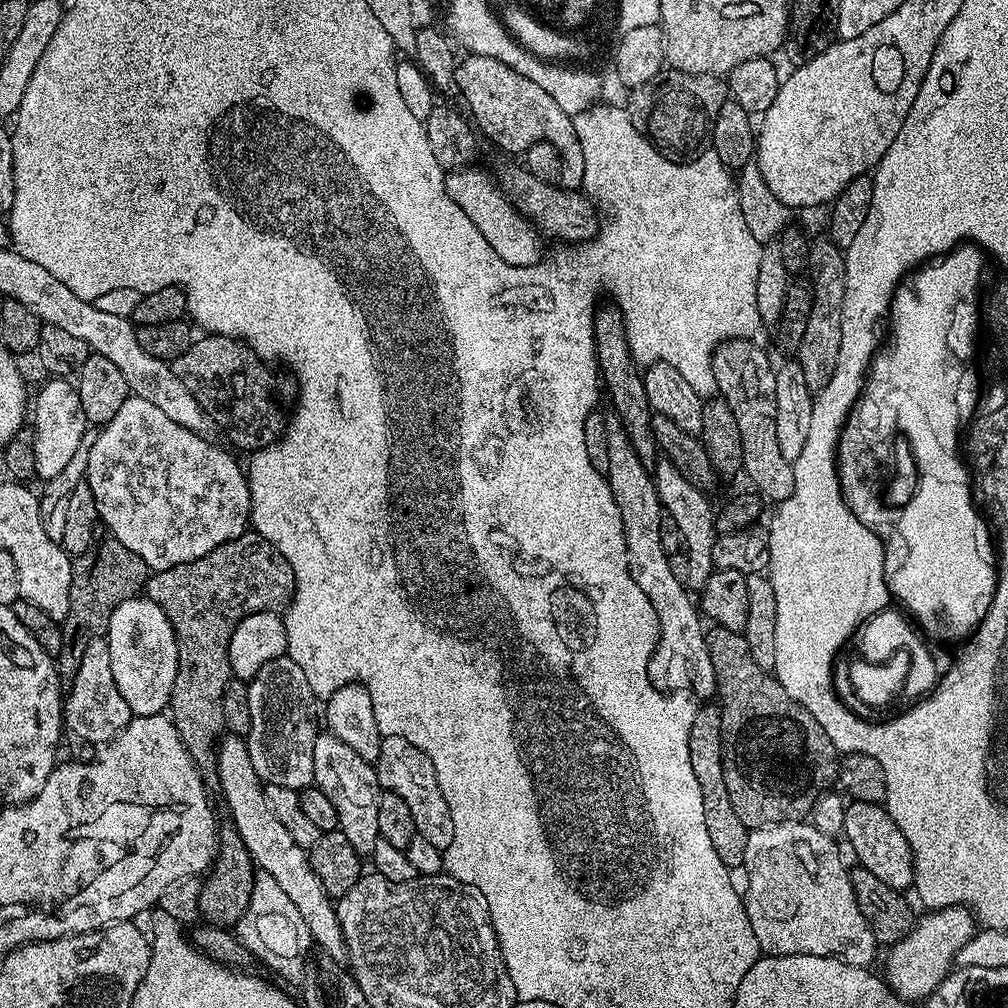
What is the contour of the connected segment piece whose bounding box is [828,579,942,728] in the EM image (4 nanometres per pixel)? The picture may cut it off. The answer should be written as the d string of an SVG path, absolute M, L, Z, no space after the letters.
M884 579L884 604L874 614L870 614L870 618L866 618L862 622L858 622L858 626L848 628L848 632L844 632L844 640L840 640L840 644L836 644L836 648L832 648L832 660L828 660L828 692L832 684L850 684L850 676L848 676L848 660L854 656L854 644L860 646L862 644L862 636L864 636L864 650L870 658L878 658L878 638L898 638L904 640L908 650L910 650L910 678L908 678L908 692L910 694L919 694L920 697L912 702L910 710L904 712L896 712L894 720L888 722L876 722L876 724L867 724L867 728L888 728L888 724L896 724L896 720L904 720L904 716L912 716L912 712L916 712L916 708L924 708L924 704L929 704L932 689L936 687L942 672L936 669L936 660L932 657L932 652L916 637L917 629L914 627L913 621L902 611L902 605L897 596L891 590L890 582Z

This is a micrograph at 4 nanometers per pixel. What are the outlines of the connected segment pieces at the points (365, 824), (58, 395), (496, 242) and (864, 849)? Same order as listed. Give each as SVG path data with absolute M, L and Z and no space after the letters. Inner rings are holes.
M324 730L314 742L314 776L315 787L320 788L322 794L326 794L326 798L330 798L330 803L334 805L334 811L338 814L338 830L346 834L350 846L354 846L357 854L362 858L371 857L374 842L380 840L378 802L382 789L375 767L354 754L350 746L334 738L331 732Z
M52 378L47 381L49 384L36 396L36 409L30 412L30 428L32 424L32 436L30 435L30 445L36 476L41 481L47 482L61 474L66 464L74 455L74 450L78 449L82 442L86 429L86 421L82 414L80 396L75 387L67 379Z
M476 166L449 171L445 175L444 185L446 194L450 194L458 210L462 210L462 214L466 214L466 218L470 218L474 226L478 226L478 234L486 238L486 242L492 247L494 254L498 254L498 258L519 268L527 268L535 261L532 259L540 252L540 240L536 237L537 229L526 217L521 216L501 185L499 188L486 173L479 172Z
M852 802L844 810L842 835L848 839L852 852L857 856L859 867L870 870L874 878L886 882L886 886L897 890L911 889L914 884L912 847L906 842L906 834L890 818L890 814L879 804Z

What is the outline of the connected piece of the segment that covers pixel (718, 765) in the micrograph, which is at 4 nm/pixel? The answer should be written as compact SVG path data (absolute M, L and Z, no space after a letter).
M708 702L697 707L696 717L690 726L690 766L694 766L694 778L698 778L698 787L702 789L702 802L706 814L706 830L710 834L710 843L722 858L729 870L736 870L746 858L746 842L750 829L734 814L730 806L730 794L726 791L723 778L723 742L720 740L720 710L715 703Z

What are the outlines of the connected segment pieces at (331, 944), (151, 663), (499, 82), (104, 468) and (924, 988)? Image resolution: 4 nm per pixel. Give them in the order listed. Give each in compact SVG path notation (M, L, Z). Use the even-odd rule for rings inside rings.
M231 734L225 735L215 749L216 774L218 785L224 791L224 800L228 803L228 812L232 815L231 827L242 838L248 853L252 856L253 863L259 871L270 874L278 886L282 886L290 902L302 914L302 922L310 930L315 947L323 955L343 961L348 951L342 938L342 930L336 917L336 905L333 897L328 895L318 874L314 874L309 853L294 838L278 818L274 818L274 810L264 797L264 784L254 770L254 762L250 762L247 743L241 737Z
M144 594L122 601L110 614L107 636L106 655L112 681L126 706L130 706L133 716L161 715L171 705L178 664L176 635L166 614L162 614L162 606Z
M469 54L464 61L456 64L456 88L468 103L473 116L471 119L482 136L484 131L485 138L493 140L502 151L516 154L523 154L538 142L550 142L550 146L560 153L563 183L572 190L584 188L582 174L586 170L586 162L582 158L582 142L578 142L572 116L564 113L560 105L563 103L557 97L546 94L542 86L530 82L530 78L518 74L510 66L489 56L475 54Z
M129 395L128 400L122 402L118 412L114 414L114 418L110 418L110 422L99 429L97 441L94 442L93 448L90 450L86 479L96 499L98 516L103 527L105 524L112 531L109 532L111 539L122 542L122 546L126 546L126 550L135 554L140 559L141 565L152 572L161 572L170 566L178 566L182 562L192 559L193 556L201 555L209 546L224 544L236 536L243 536L249 527L252 499L250 498L245 469L241 465L240 468L236 465L236 460L230 453L223 452L218 445L203 440L200 435L199 431L184 428L178 422L168 418L166 414L162 414L162 410L158 410L158 406L154 406L154 402L146 402L146 398Z
M964 906L938 908L925 911L923 914L925 916L921 920L919 917L906 935L901 936L895 944L887 949L888 976L886 975L886 984L893 995L904 1002L910 1002L910 1000L927 1001L931 992L948 977L949 972L953 971L956 955L962 950L962 946L966 946L978 931L978 924L973 913Z

